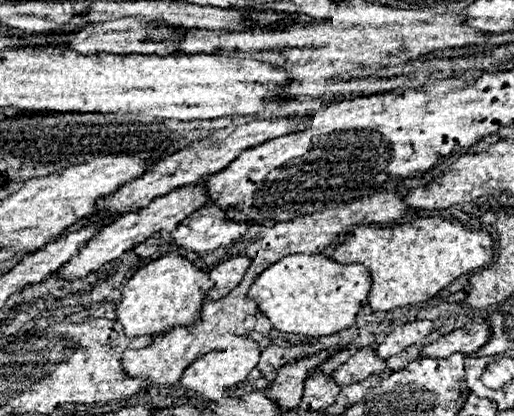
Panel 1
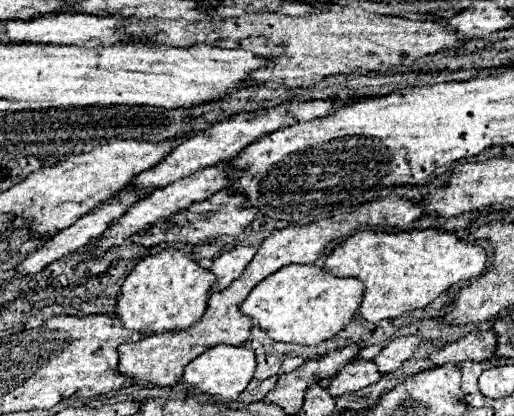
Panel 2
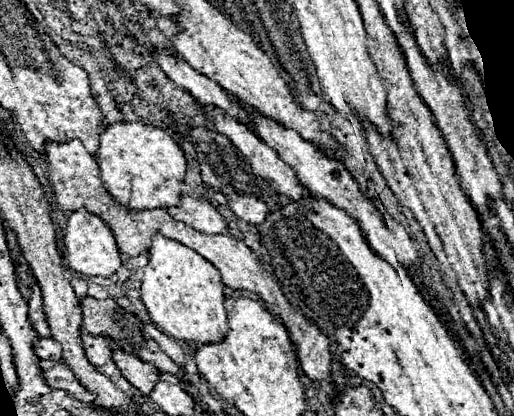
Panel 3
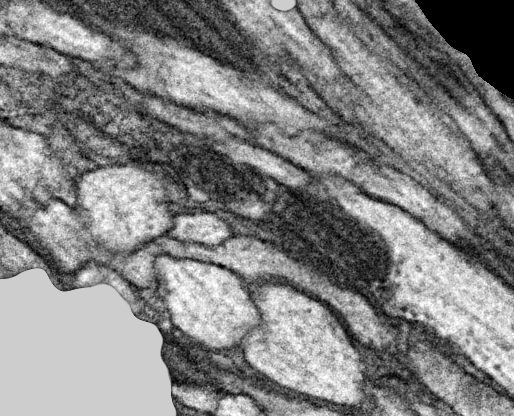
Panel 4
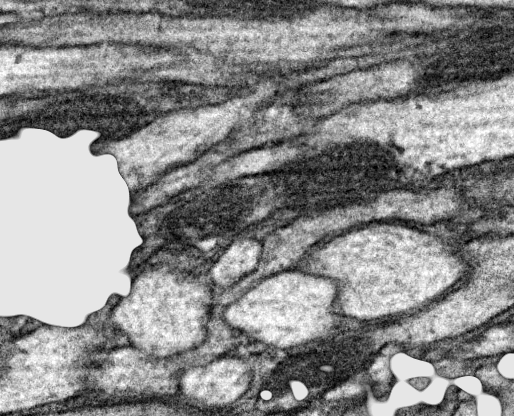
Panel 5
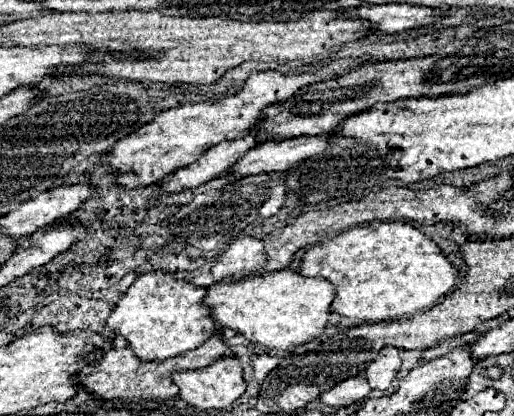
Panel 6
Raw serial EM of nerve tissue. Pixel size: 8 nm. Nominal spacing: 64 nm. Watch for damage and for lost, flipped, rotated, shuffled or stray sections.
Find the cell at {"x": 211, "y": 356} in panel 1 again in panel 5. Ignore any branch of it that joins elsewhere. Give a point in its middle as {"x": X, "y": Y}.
{"x": 222, "y": 381}

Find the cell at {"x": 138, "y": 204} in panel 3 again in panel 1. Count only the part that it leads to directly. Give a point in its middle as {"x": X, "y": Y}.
{"x": 168, "y": 293}

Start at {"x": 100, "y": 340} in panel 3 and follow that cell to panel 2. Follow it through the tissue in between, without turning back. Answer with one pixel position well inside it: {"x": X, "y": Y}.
{"x": 320, "y": 403}

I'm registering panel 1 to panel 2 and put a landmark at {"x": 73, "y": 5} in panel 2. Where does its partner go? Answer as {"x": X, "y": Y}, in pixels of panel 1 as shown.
{"x": 71, "y": 14}

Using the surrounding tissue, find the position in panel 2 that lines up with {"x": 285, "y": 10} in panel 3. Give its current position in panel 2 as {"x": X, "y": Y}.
{"x": 74, "y": 107}

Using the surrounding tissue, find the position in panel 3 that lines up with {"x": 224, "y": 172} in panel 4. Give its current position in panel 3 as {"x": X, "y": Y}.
{"x": 241, "y": 172}

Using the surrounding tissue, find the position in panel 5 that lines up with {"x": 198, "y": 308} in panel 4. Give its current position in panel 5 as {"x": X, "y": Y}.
{"x": 290, "y": 319}

